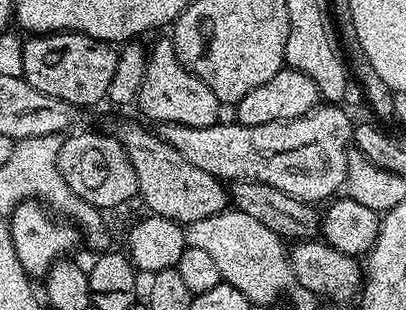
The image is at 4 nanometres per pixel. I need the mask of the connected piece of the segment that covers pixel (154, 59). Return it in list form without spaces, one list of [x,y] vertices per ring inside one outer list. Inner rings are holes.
[[[164,38],[156,45],[147,49],[147,64],[145,77],[142,78],[141,90],[135,103],[140,106],[140,112],[145,121],[152,120],[156,124],[181,124],[182,126],[214,126],[217,124],[220,100],[178,58],[171,39]]]

